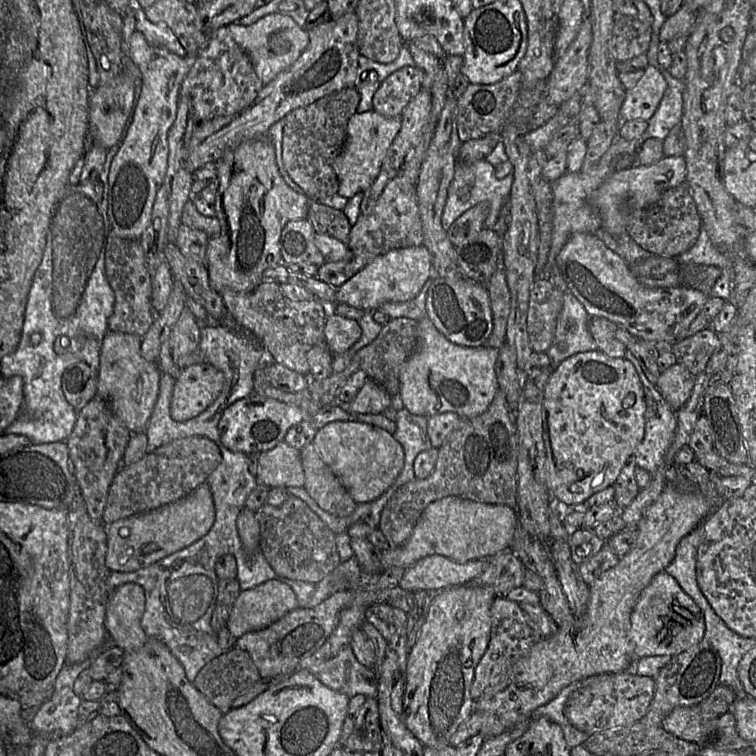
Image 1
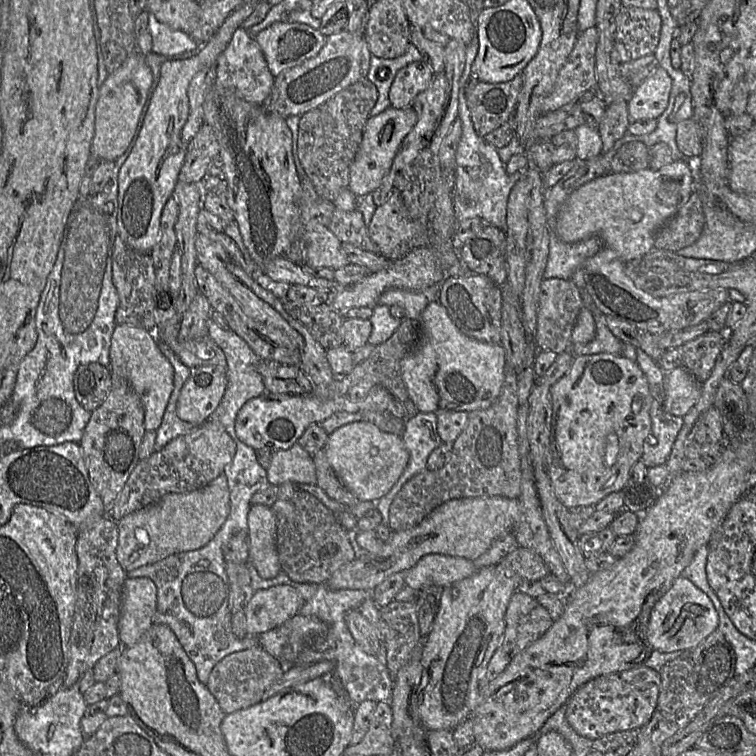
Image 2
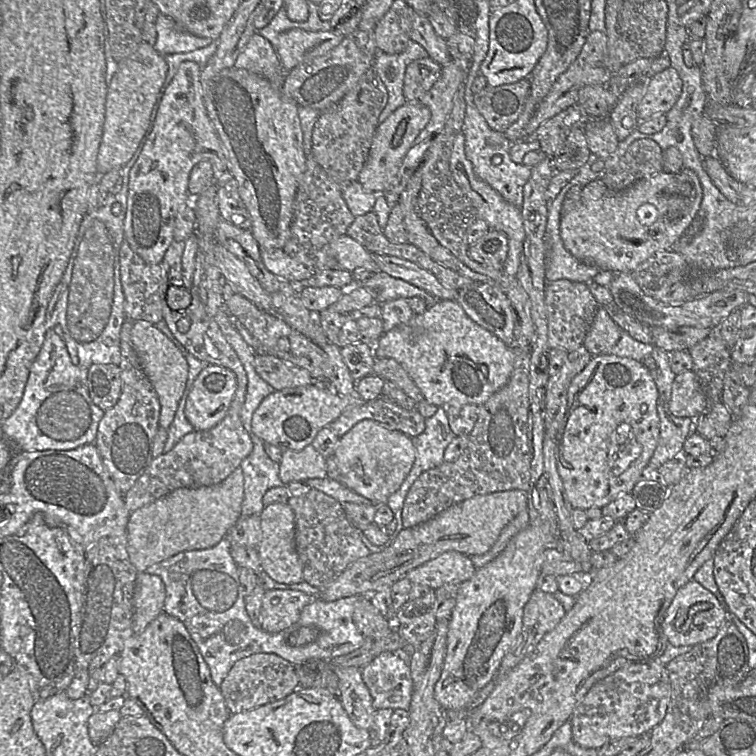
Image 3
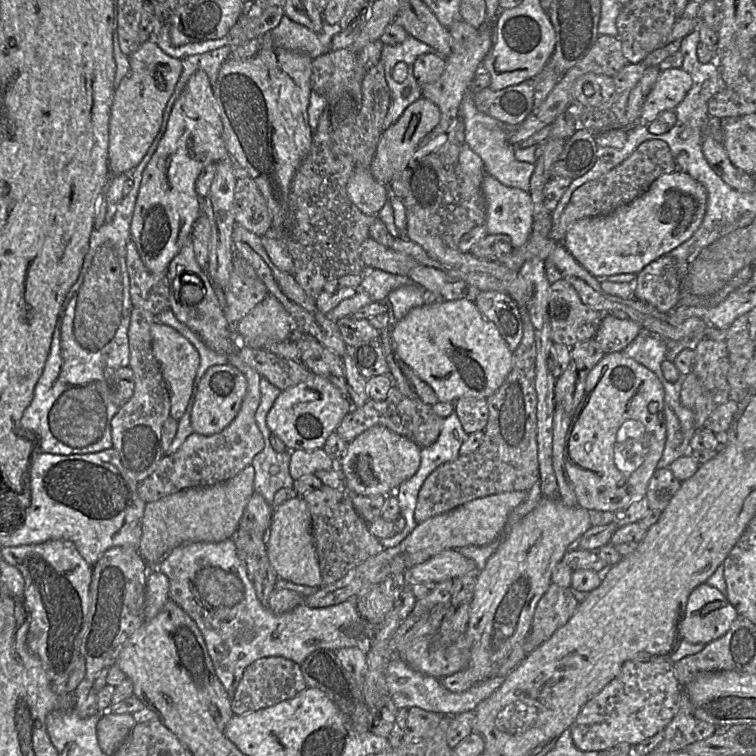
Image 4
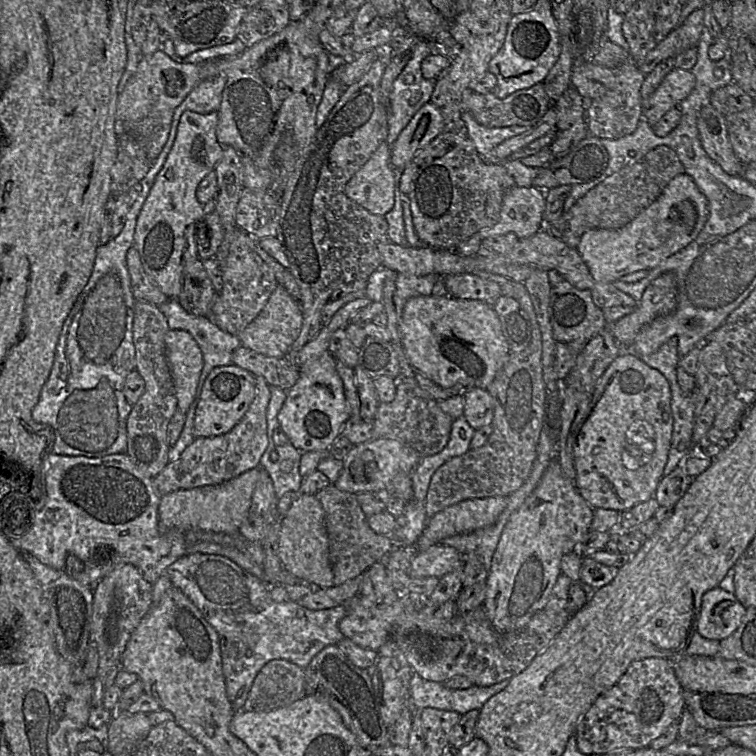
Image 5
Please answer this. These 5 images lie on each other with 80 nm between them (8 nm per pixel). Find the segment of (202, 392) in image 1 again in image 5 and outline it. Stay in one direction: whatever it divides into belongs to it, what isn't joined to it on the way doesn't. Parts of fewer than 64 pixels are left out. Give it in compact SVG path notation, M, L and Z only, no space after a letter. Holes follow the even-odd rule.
M234 364L216 367L207 376L196 408L193 426L195 438L223 435L236 426L249 409L256 394L255 375Z

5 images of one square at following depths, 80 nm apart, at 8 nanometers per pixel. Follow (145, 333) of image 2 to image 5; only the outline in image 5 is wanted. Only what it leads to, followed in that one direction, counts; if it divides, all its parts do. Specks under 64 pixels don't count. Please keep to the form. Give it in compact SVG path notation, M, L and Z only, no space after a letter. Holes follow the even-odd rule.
M170 329L165 343L178 411L187 413L195 398L204 366L203 355L193 337L184 330Z

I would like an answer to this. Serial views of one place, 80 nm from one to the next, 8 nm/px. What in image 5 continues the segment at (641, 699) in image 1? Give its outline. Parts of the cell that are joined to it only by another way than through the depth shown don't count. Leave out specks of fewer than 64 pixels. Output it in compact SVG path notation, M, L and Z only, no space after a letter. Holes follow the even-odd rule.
M645 658L631 662L619 681L600 694L577 724L578 749L584 754L602 755L623 749L642 749L659 737L672 723L678 722L686 708L683 689L677 679L673 660Z

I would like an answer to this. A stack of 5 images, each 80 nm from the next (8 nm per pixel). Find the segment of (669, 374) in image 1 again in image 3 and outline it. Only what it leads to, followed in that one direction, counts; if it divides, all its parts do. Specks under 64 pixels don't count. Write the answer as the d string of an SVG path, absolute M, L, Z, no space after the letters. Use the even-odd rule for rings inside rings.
M693 370L675 376L669 409L674 416L693 419L699 417L708 409L706 395Z

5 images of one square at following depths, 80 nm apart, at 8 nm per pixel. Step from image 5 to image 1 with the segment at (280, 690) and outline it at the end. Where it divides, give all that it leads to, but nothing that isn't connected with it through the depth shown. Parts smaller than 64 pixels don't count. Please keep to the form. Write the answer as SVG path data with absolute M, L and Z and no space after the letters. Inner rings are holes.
M231 648L225 651L220 656L214 658L208 662L197 674L193 685L199 690L210 703L216 706L223 714L229 712L230 710L237 708L233 707L233 701L244 691L251 688L252 686L258 684L260 681L264 681L260 676L259 671L252 661L250 654L247 651L240 650L238 648Z

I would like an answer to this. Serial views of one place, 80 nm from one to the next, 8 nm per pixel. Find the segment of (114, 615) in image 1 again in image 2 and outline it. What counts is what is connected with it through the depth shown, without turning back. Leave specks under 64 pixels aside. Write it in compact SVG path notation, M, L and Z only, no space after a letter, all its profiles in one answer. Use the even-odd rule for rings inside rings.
M128 577L124 583L118 622L121 647L136 644L150 628L157 606L157 587L147 577Z

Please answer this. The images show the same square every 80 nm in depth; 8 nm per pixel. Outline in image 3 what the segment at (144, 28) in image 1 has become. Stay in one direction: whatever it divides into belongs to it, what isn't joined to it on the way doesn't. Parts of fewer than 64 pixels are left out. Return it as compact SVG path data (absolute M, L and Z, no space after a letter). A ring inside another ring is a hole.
M162 14L157 17L155 27L157 39L154 48L162 55L192 52L217 41L195 36Z

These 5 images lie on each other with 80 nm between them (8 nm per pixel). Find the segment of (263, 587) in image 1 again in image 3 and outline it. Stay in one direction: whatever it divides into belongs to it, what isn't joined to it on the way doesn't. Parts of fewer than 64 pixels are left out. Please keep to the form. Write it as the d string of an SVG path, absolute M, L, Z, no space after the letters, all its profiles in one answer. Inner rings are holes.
M292 589L266 590L258 616L258 627L269 633L291 628L313 597Z

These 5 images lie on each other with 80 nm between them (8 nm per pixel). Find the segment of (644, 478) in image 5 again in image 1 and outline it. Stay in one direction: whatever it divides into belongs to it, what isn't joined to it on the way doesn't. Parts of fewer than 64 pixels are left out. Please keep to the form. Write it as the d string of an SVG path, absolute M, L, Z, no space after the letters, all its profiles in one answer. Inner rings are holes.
M599 350L577 353L568 357L552 368L552 373L544 389L543 407L546 413L544 419L543 439L546 450L545 481L548 493L553 501L562 507L571 507L585 503L593 494L612 486L621 469L634 453L645 433L644 414L646 402L644 388L639 374L632 362L623 358L610 357Z

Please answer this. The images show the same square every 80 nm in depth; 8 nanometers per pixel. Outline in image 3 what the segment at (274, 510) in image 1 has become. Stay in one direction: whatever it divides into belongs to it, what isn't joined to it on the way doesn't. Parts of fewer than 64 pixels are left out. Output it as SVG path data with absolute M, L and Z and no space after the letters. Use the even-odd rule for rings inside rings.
M311 489L303 495L290 497L287 504L295 515L295 545L303 565L304 582L323 589L351 563L372 553L362 530L350 523L343 505L331 496Z

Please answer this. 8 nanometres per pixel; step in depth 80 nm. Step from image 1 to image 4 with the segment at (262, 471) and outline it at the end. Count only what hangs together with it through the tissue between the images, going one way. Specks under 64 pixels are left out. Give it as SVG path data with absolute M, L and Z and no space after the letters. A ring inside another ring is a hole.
M322 448L314 450L295 450L291 452L288 470L296 481L303 476L315 474L321 470L338 468L336 460L332 459Z

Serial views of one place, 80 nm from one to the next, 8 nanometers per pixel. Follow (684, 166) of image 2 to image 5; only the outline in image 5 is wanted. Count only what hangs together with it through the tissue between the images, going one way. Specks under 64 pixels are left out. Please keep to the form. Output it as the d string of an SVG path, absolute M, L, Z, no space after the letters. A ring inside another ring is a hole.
M686 174L674 177L662 194L636 218L618 229L598 228L584 233L576 247L595 280L613 283L624 275L650 271L668 257L693 242L709 216L708 201L693 178Z

